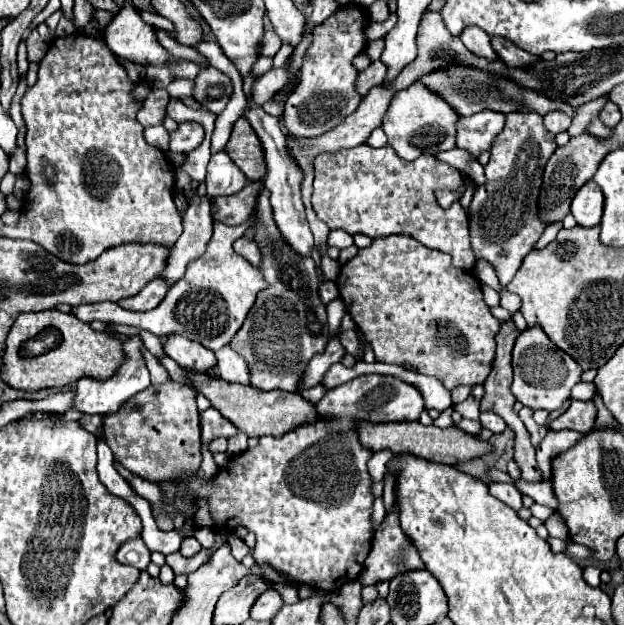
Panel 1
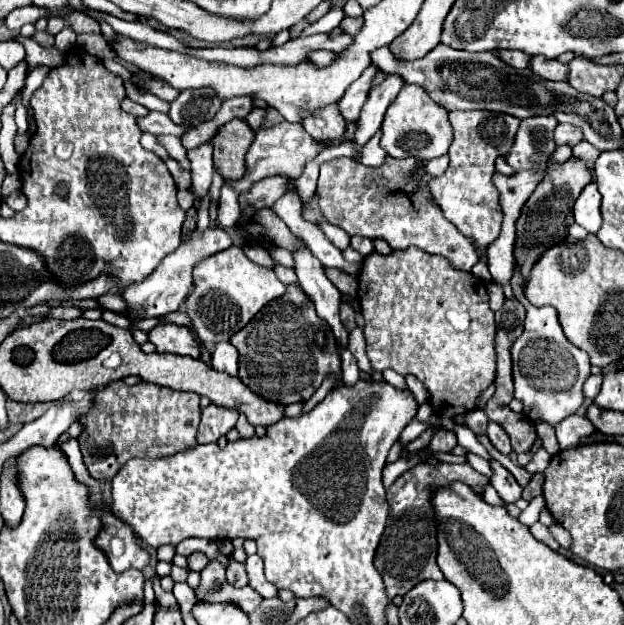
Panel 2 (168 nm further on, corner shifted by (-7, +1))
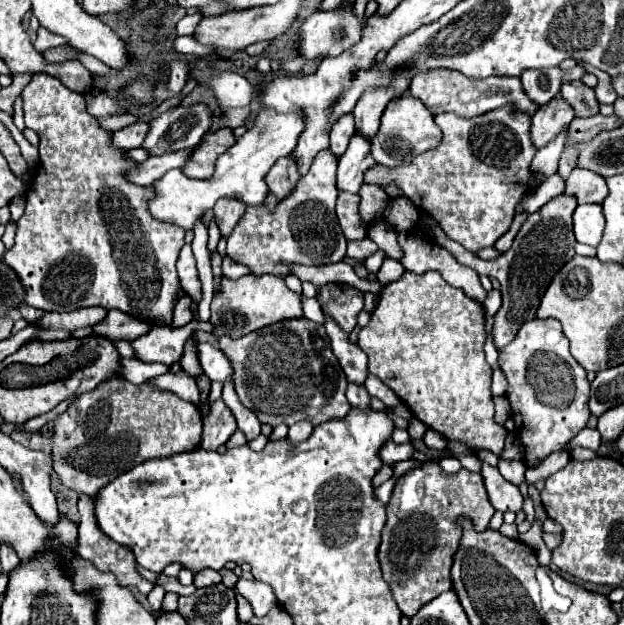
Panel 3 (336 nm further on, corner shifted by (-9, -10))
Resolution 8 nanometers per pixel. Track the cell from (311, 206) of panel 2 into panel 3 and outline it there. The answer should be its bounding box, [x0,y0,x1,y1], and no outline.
[227,149,347,277]

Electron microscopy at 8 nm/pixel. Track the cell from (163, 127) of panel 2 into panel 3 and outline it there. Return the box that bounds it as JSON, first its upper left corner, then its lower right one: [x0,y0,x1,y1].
[113,123,149,149]

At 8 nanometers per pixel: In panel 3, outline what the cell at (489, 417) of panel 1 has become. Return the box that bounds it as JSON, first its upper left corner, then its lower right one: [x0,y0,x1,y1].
[497,457,527,485]

